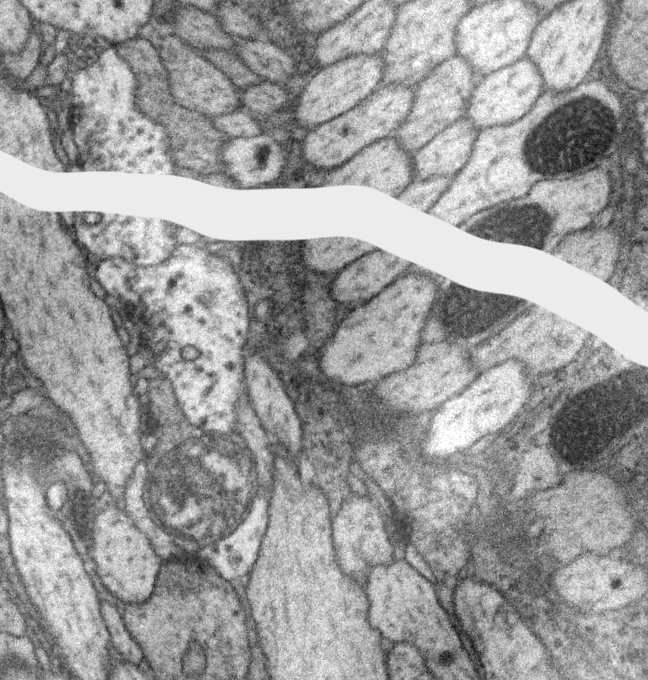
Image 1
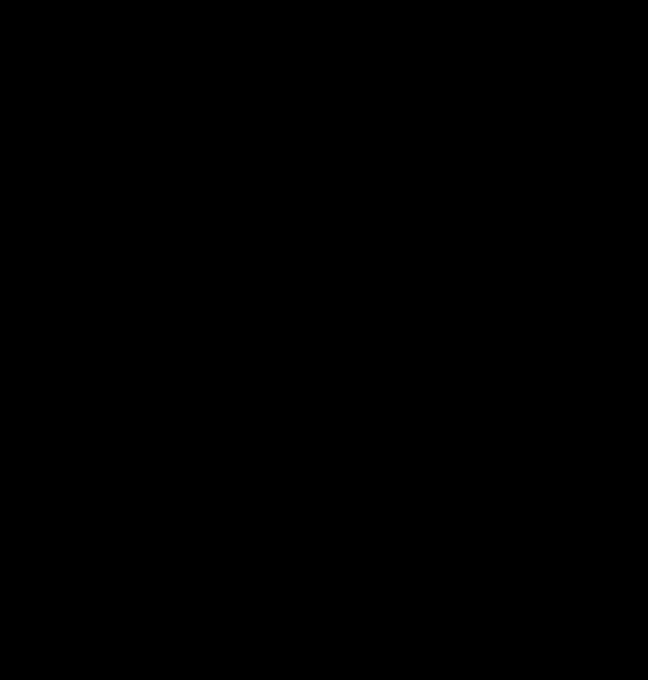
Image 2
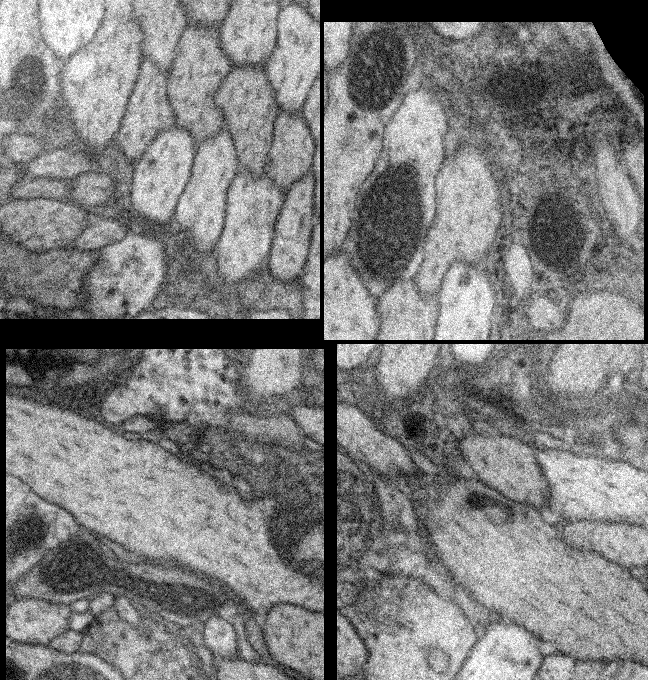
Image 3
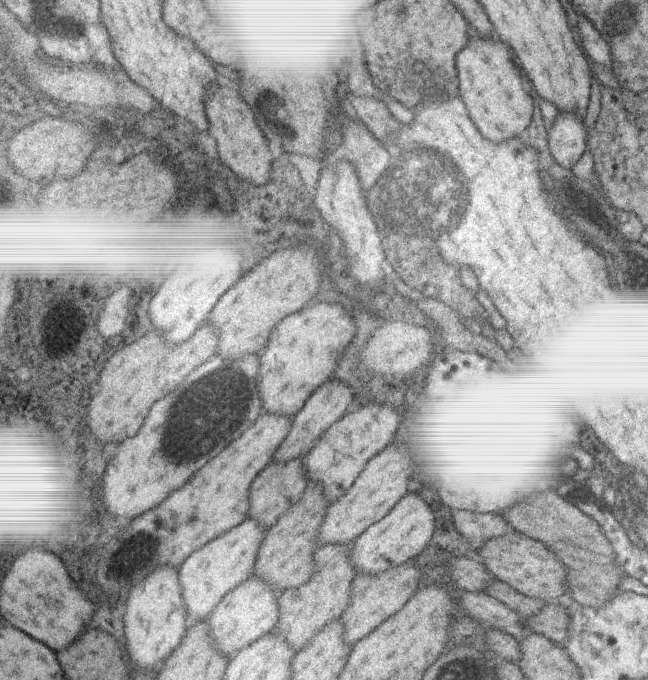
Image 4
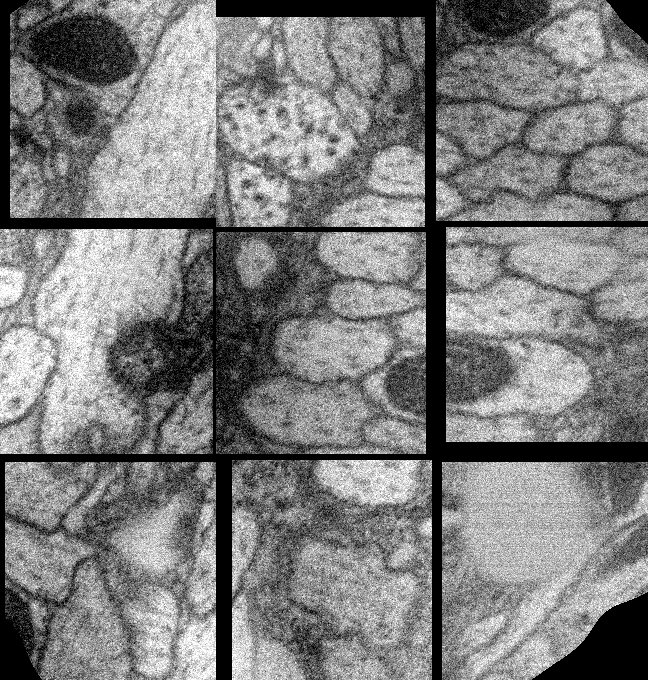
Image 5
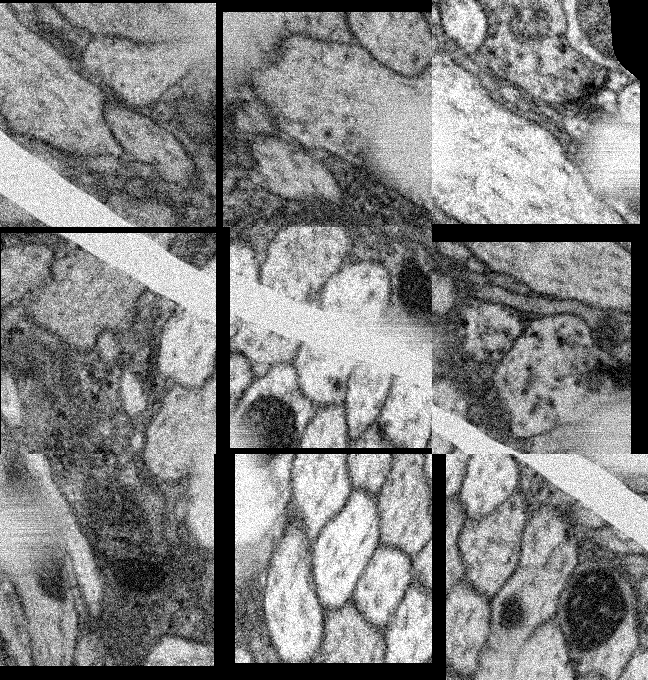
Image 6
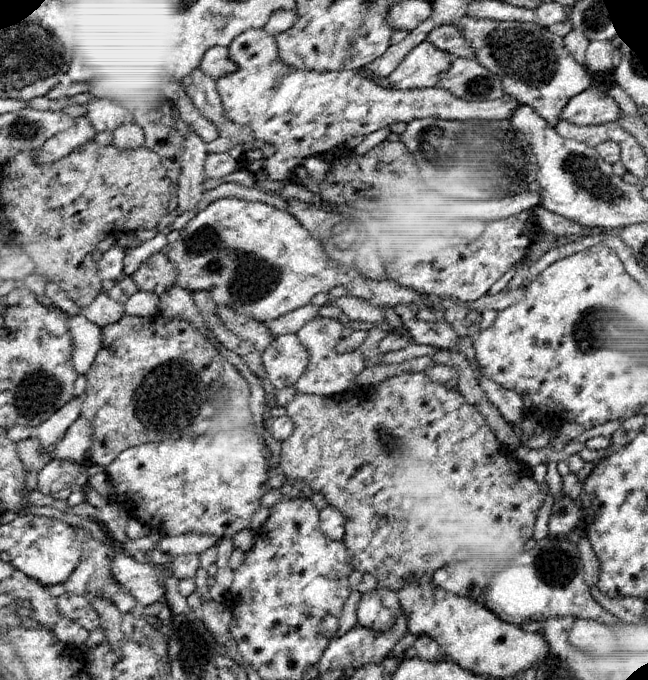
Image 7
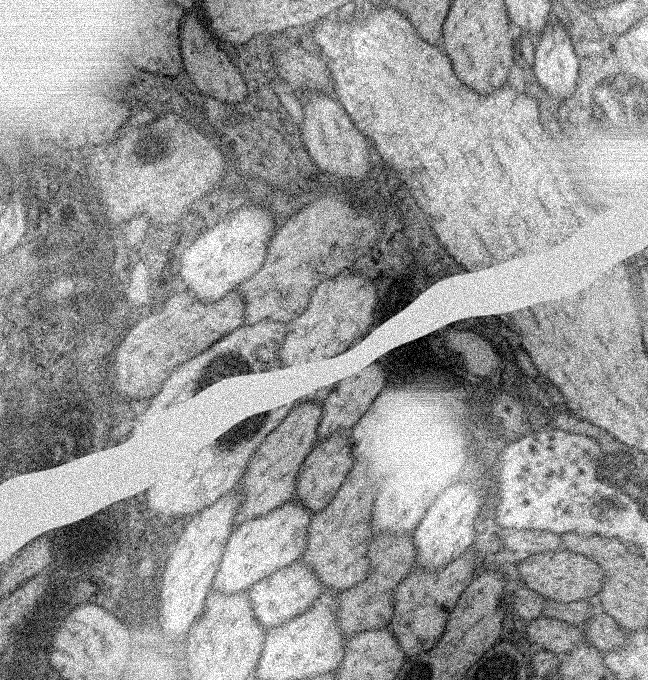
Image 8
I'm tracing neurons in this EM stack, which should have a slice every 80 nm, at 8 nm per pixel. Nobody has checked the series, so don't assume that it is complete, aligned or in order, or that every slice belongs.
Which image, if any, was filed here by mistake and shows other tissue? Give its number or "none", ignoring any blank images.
7

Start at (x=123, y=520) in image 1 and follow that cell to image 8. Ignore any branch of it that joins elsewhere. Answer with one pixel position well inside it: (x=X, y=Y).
(x=476, y=32)

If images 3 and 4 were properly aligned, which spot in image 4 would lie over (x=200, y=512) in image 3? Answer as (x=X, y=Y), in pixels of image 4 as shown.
(x=519, y=267)

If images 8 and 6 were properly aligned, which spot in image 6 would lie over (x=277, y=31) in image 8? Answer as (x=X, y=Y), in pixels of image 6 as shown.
(x=184, y=76)

